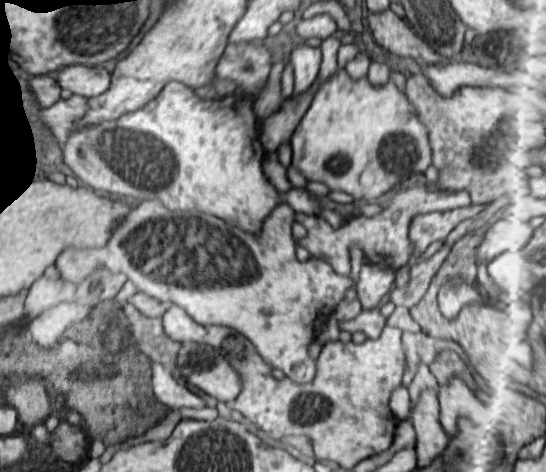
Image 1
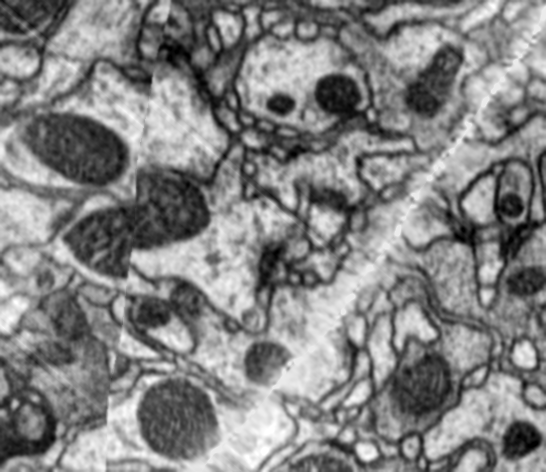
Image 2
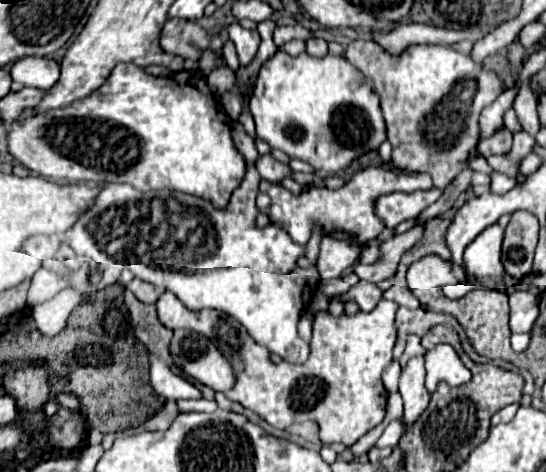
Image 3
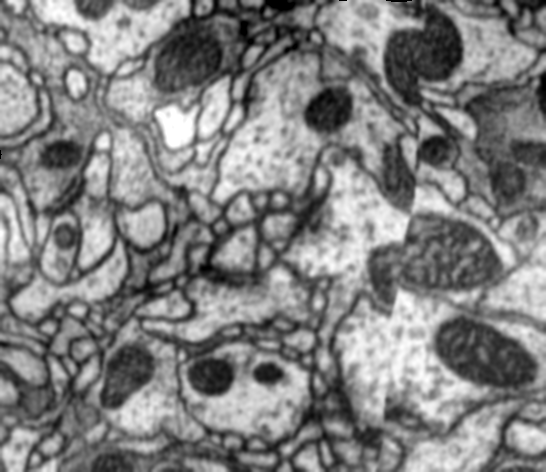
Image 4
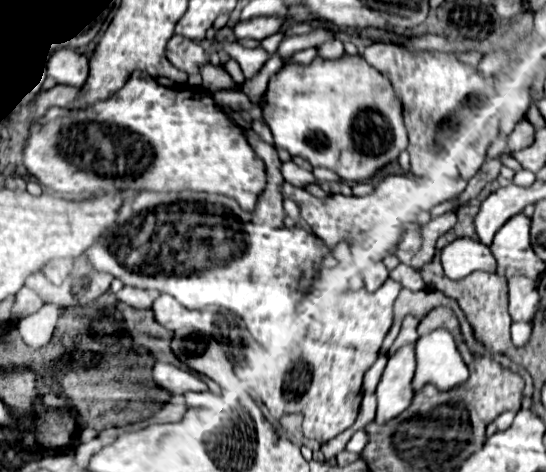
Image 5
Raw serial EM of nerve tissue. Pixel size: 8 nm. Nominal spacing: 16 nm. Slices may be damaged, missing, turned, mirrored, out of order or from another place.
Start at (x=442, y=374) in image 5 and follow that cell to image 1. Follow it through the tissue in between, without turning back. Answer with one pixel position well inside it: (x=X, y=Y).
(x=460, y=400)

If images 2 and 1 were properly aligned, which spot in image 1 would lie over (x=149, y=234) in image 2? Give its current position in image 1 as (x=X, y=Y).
(x=200, y=277)

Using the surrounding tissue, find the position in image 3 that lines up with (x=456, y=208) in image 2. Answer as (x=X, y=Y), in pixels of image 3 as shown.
(x=460, y=258)

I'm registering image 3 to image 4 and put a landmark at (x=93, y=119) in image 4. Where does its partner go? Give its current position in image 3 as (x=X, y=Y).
(x=533, y=362)

